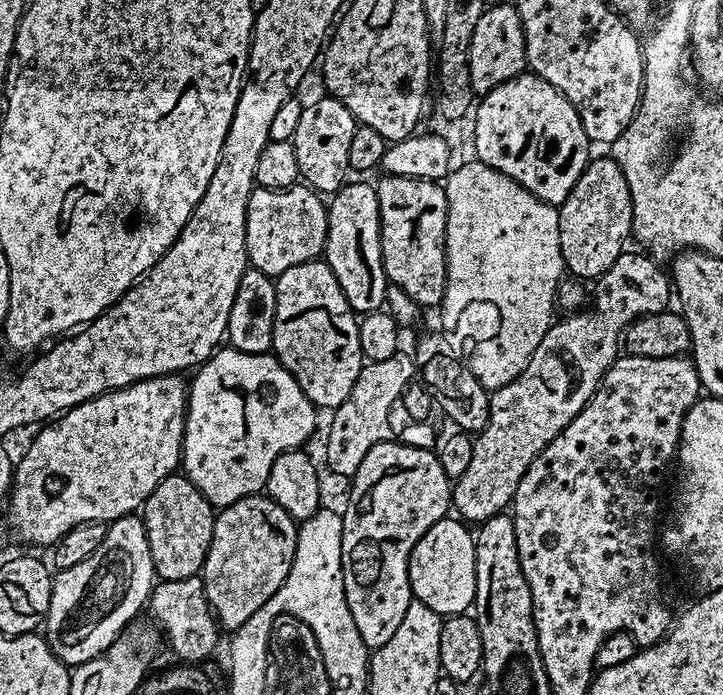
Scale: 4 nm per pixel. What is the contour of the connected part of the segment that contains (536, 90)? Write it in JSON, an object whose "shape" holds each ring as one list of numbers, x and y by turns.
{"shape":[[521,74,483,93,474,108,475,159,514,178,530,194,561,205,590,159,590,141,574,106,557,88,535,74]]}

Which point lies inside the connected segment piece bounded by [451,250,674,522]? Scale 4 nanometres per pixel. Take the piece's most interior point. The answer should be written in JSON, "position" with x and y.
{"position":[524,416]}

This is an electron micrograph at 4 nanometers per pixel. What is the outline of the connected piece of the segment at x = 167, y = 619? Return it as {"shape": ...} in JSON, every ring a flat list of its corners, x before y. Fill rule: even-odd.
{"shape":[[199,575,181,580,160,580,150,593,150,609,156,615,155,623,168,635,172,652,184,662,204,662,216,648,222,635,216,617,204,593,204,581]]}

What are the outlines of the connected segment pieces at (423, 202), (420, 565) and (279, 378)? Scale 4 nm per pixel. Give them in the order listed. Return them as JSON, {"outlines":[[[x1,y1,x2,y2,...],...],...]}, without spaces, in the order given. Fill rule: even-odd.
{"outlines":[[[381,175,380,184,375,185,380,211,380,245,384,273,388,275,389,284,406,290,406,294,428,310,431,304,440,304,444,299,446,286,446,258,444,257,444,235,448,225,448,194,435,180,419,180,405,176]],[[456,518,434,522,428,533,414,546,408,556,408,577,412,583,412,595,436,611,442,618,467,613,476,602,476,541,468,533,469,525]],[[231,346,221,347,213,352,210,359,205,360,203,364,195,369,196,377,190,380,188,384,188,408,184,411,184,447,182,449,182,472,188,477,188,481,207,498,208,503,213,509,219,510,230,506,234,502,241,500,243,496,255,496,268,483,270,466,274,464,274,458,283,452,291,452,304,446,316,431,316,422,318,409,315,404,306,398,306,394,298,386,298,382,292,377,286,369,276,359,275,355,259,352,258,354,246,354,239,352,237,348]]]}

